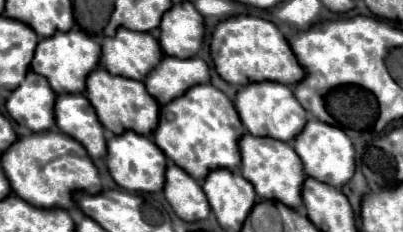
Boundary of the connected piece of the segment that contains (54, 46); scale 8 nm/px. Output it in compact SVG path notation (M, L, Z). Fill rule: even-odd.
M73 28L69 32L57 32L51 38L43 38L35 50L31 70L45 76L57 94L81 94L85 92L85 80L89 72L93 72L99 66L99 60L101 46L83 30Z

